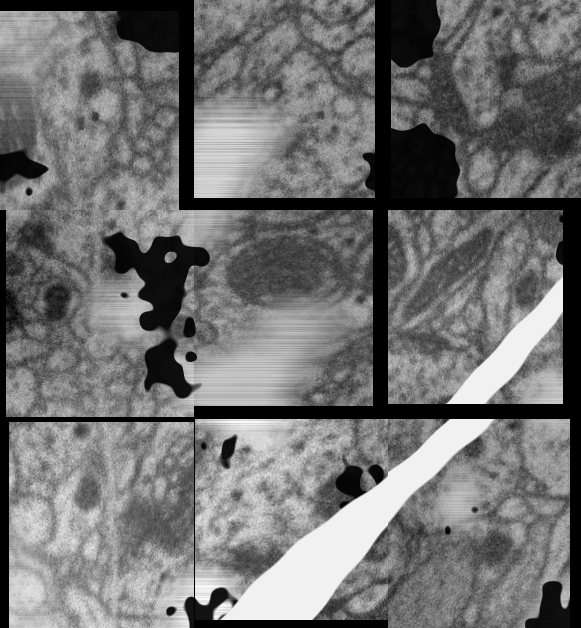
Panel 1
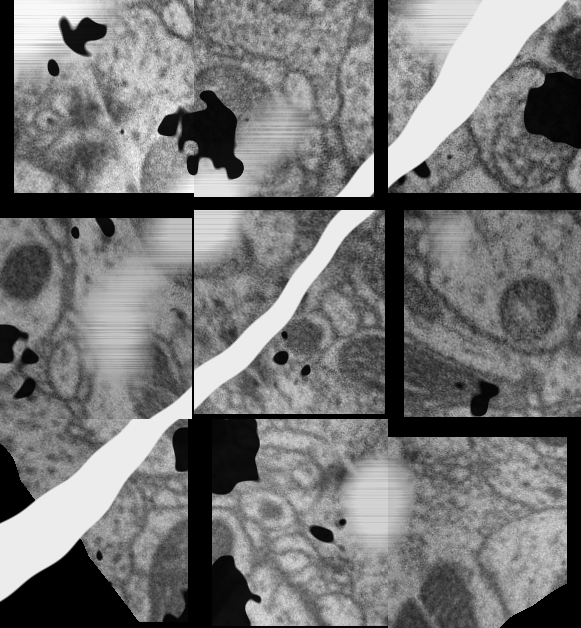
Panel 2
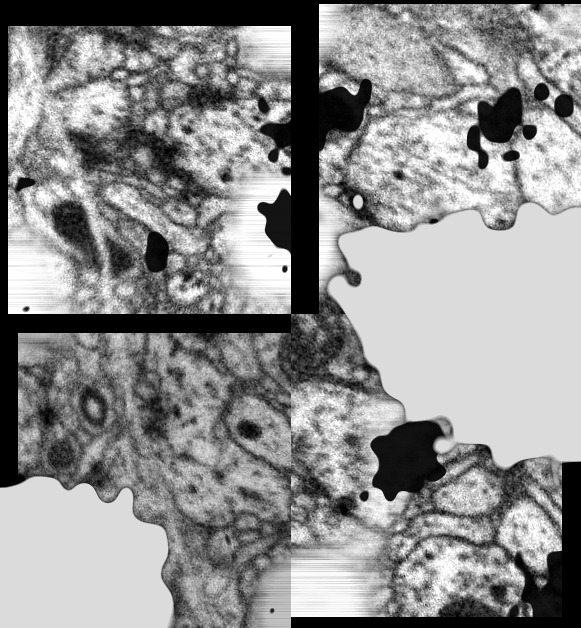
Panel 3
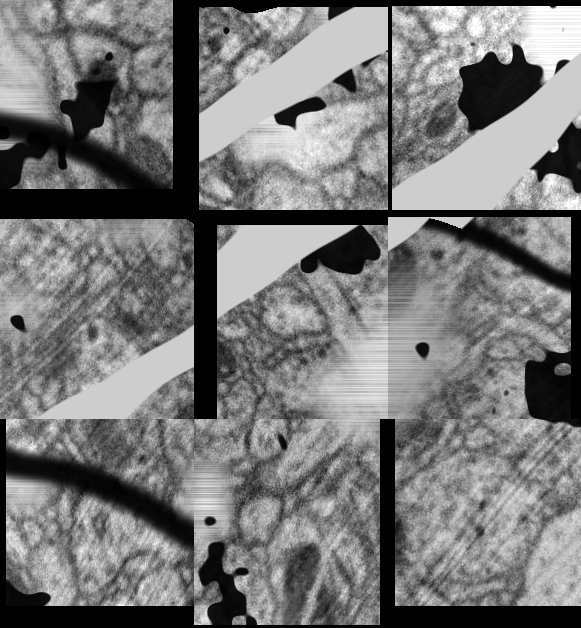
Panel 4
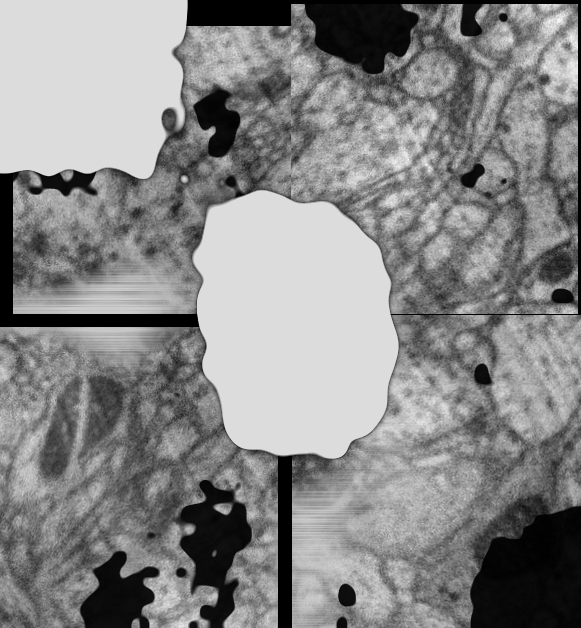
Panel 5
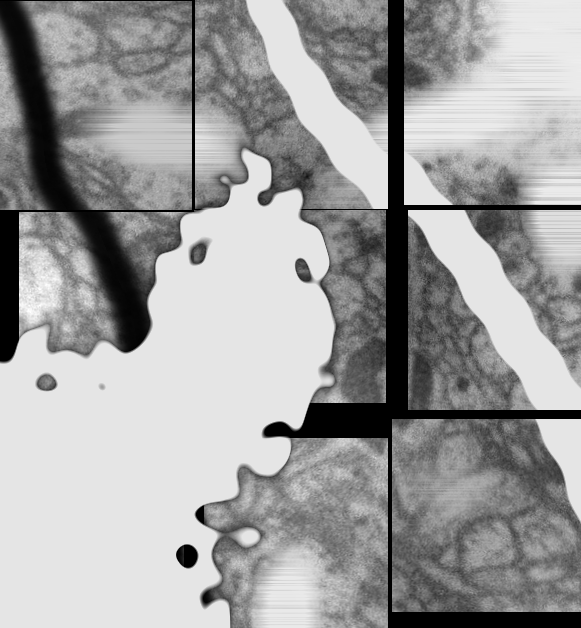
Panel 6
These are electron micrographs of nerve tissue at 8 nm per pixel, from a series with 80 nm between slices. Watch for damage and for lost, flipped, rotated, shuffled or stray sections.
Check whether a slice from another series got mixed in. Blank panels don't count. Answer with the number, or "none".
2

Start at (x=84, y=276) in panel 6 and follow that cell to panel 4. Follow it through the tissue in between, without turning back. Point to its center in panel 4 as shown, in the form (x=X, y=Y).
(x=41, y=9)

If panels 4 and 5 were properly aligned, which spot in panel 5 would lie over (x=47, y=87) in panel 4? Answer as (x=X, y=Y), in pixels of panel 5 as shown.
(x=507, y=255)

